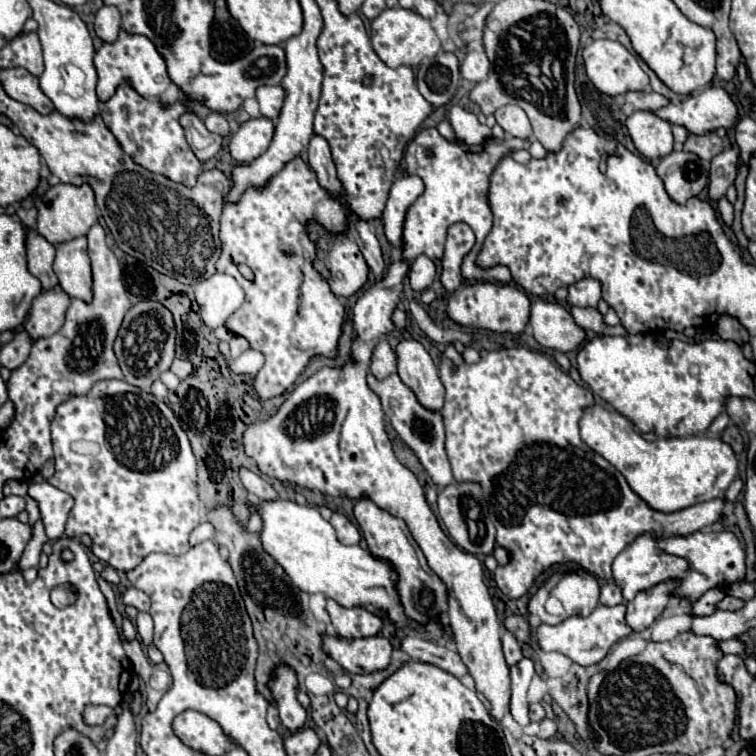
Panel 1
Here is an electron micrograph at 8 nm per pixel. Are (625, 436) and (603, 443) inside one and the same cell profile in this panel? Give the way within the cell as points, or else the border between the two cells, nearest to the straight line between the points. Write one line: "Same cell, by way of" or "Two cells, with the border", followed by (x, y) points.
Same cell, by way of (616, 448)

